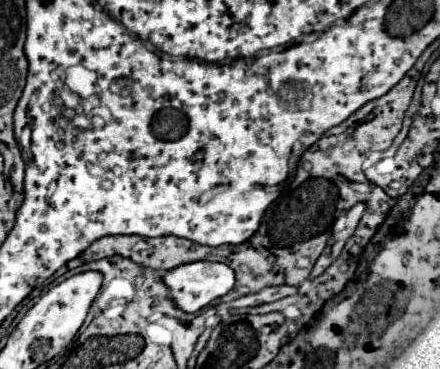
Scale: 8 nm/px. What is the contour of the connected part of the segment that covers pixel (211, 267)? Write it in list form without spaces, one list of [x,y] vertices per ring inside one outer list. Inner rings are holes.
[[[186,262],[178,264],[162,274],[162,282],[170,290],[172,302],[188,314],[194,314],[208,306],[212,300],[224,296],[234,286],[234,270],[222,262]]]

